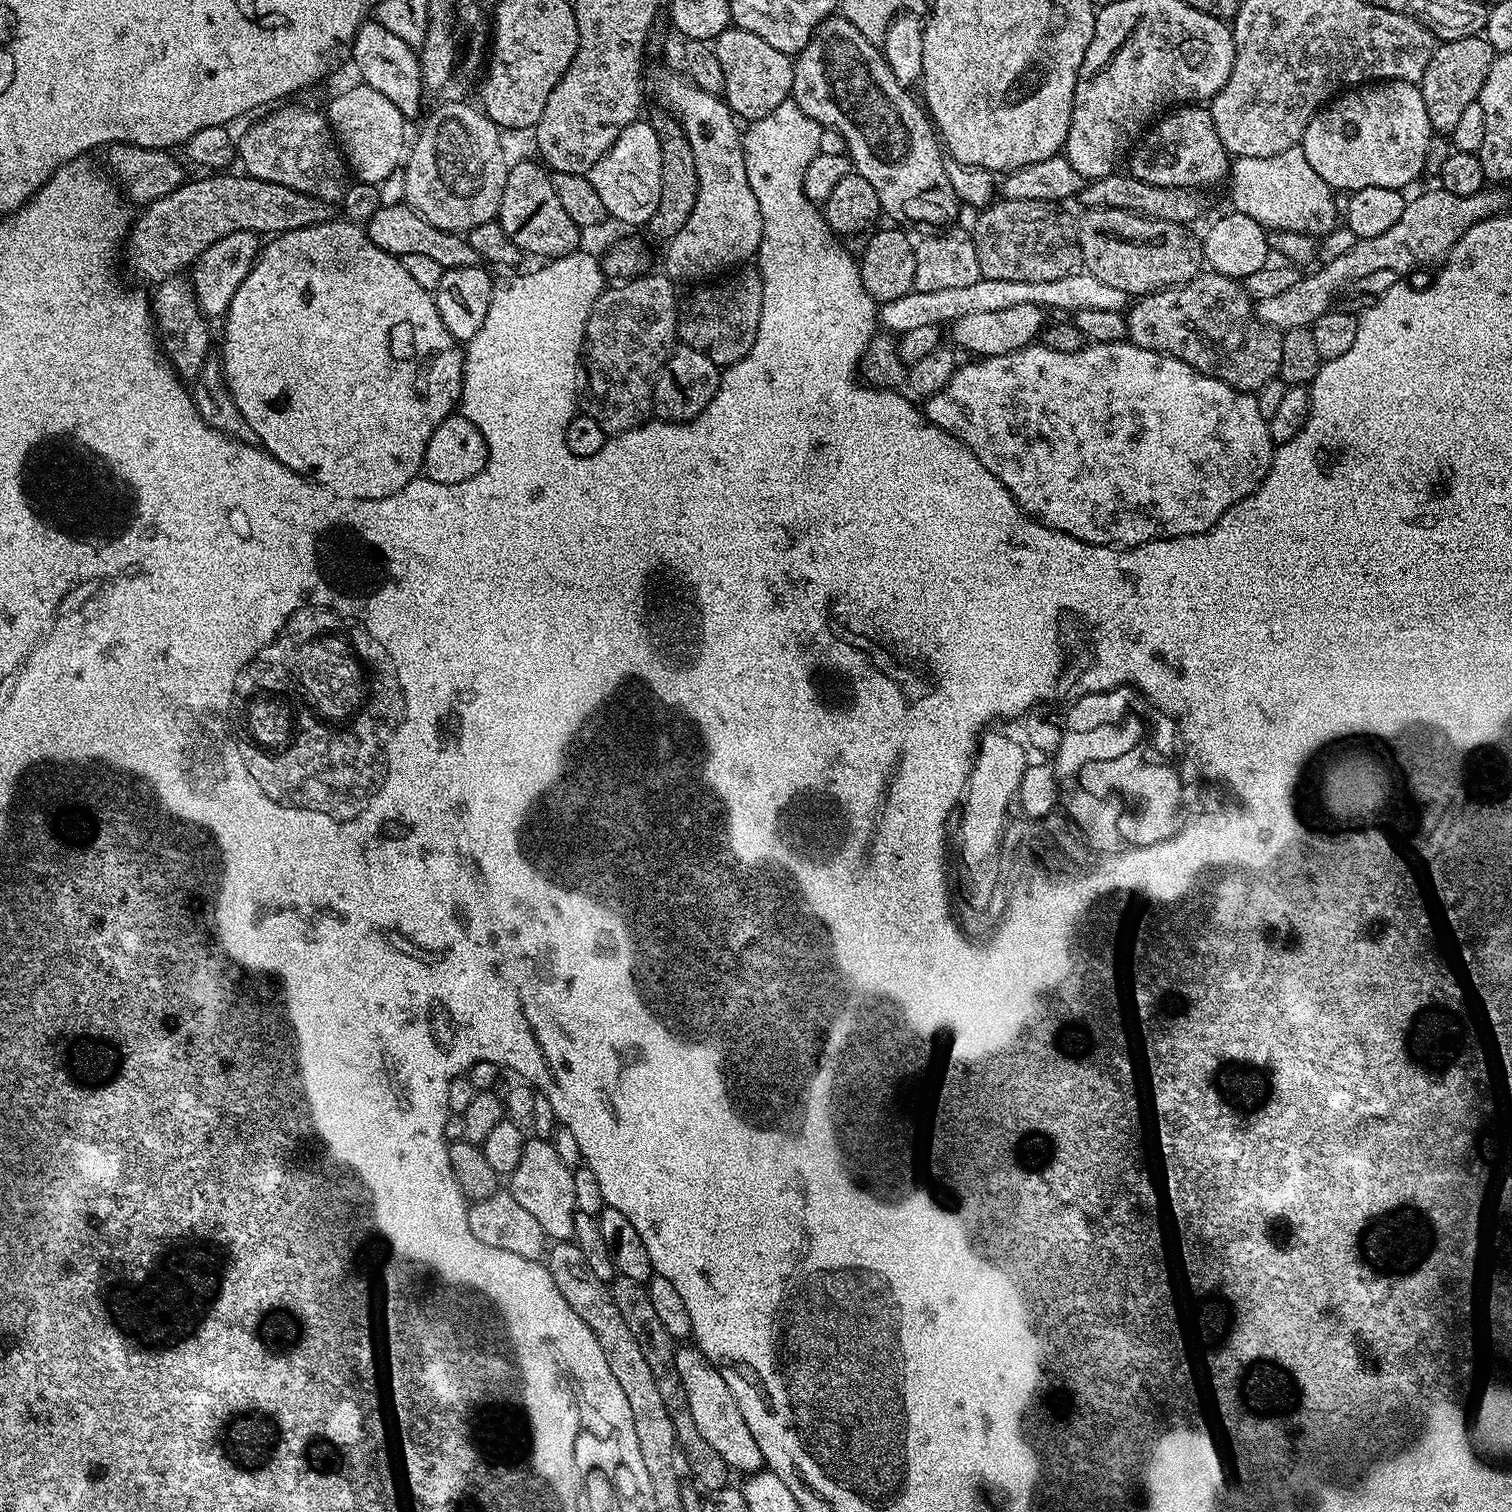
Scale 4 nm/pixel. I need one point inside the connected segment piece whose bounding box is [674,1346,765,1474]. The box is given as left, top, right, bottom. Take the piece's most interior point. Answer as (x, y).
(709, 1394)

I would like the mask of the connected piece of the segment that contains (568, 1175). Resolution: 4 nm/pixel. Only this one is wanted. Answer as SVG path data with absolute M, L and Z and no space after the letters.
M528 1138L524 1142L522 1162L518 1162L510 1177L512 1196L541 1224L545 1237L556 1242L568 1242L574 1237L577 1211L572 1175L573 1169L558 1158L558 1150L554 1150L551 1139Z

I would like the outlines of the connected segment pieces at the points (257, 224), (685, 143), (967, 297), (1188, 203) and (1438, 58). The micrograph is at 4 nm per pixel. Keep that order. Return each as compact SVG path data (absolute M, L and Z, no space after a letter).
M204 174L201 180L189 179L181 184L178 190L174 190L170 194L166 194L162 198L155 200L153 204L147 205L143 209L141 216L135 217L134 223L131 225L130 231L126 237L126 248L128 244L128 268L140 280L145 280L149 286L155 286L166 278L183 273L185 269L196 263L198 257L207 250L210 246L214 246L214 242L218 242L218 238L226 238L226 234L234 234L235 232L254 232L257 234L279 234L281 232L289 232L290 230L298 230L299 228L309 228L315 224L324 224L328 220L333 219L334 212L331 212L329 201L319 200L310 194L302 194L298 190L290 190L290 186L278 186L278 182L266 182L259 180L247 174L239 174L240 176L224 176L228 174Z
M659 110L650 116L652 129L658 134L658 142L662 146L662 190L658 194L658 207L654 209L654 214L648 220L646 231L652 236L657 236L661 242L671 240L682 226L686 226L686 218L690 218L690 210L694 210L694 202L698 194L698 170L694 166L694 150L690 150L690 142L684 133L684 127L680 121L667 111Z
M1086 270L1078 274L1066 274L1066 278L1056 278L1054 282L1002 282L1002 278L982 278L970 286L957 286L947 290L915 290L908 292L902 298L894 298L894 302L879 305L878 320L887 331L893 334L903 334L921 326L948 326L952 321L962 318L965 314L979 314L993 310L1006 310L1009 306L1026 306L1036 304L1039 308L1060 312L1056 314L1075 314L1082 310L1114 310L1124 312L1129 307L1130 297L1127 292L1117 290L1106 282L1094 278Z
M1113 174L1103 176L1097 180L1089 180L1081 187L1078 200L1084 203L1085 209L1113 208L1114 210L1126 210L1139 216L1149 216L1162 222L1174 222L1185 226L1192 223L1204 212L1203 195L1186 188L1170 188L1168 186L1150 186L1131 174Z
M1481 35L1447 40L1437 45L1422 79L1418 81L1426 114L1429 115L1431 128L1435 133L1451 135L1466 107L1479 99L1481 87L1485 84L1495 57L1496 53L1488 40Z

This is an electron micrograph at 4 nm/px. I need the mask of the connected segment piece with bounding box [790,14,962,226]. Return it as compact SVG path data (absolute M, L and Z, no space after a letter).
M833 14L827 20L823 20L814 30L814 34L810 38L810 42L796 53L792 69L794 70L794 82L792 83L791 100L796 103L797 108L801 108L805 116L814 118L815 124L826 128L838 130L838 134L842 134L842 138L846 138L846 146L848 147L847 155L850 157L854 171L862 178L866 178L866 182L870 182L870 186L874 186L874 190L878 194L878 202L880 203L880 211L886 217L904 215L906 219L913 220L916 224L944 224L940 226L948 226L953 223L952 220L962 211L962 205L956 199L954 194L954 186L950 186L950 178L946 178L946 156L942 151L941 141L938 139L938 132L934 127L932 120L927 111L922 107L921 101L911 96L909 89L898 82L898 78L894 78L894 70L890 70L890 66L886 62L883 51L879 47L876 48L869 37L864 36L860 28L854 26L852 20L848 20L843 14Z

